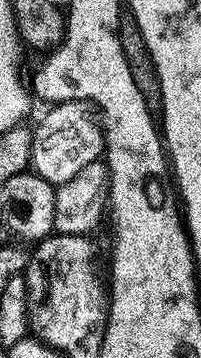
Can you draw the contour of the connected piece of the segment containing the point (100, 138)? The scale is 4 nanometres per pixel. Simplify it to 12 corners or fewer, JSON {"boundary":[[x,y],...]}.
{"boundary":[[76,102],[32,133],[31,171],[53,186],[104,155],[99,123]]}

